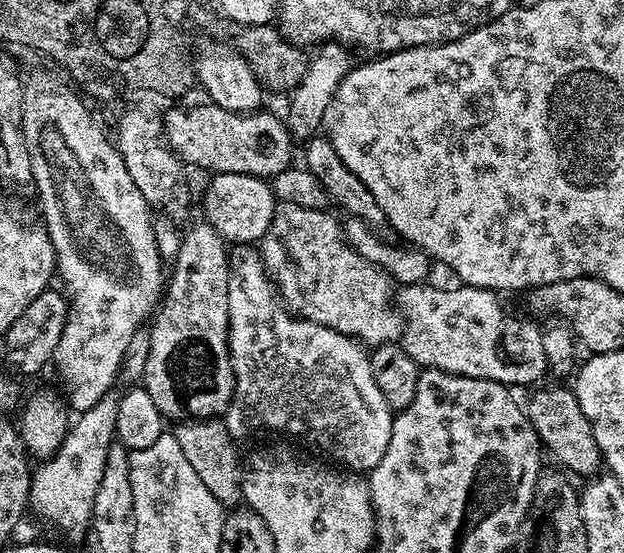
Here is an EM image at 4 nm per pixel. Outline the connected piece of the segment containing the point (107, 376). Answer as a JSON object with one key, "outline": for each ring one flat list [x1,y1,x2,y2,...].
{"outline":[[28,78,23,85,22,130,25,132,26,144,29,145,30,164,33,165,34,189,36,188,36,194,40,197,40,210,44,213,42,225,48,231,50,240,54,244,58,278,64,281,65,287,63,286,63,289,66,291,66,297,69,301,68,319,62,328,62,336,58,340,58,348,54,355,54,367,56,366,56,374,60,377,61,384,64,385,62,394,67,405,73,411,83,412,94,408,96,402,102,400,102,396,110,393,113,389,112,385,117,385,117,374,130,338,134,335,134,332,149,321,150,315,159,307,160,299,166,289,166,266,163,266,165,263,162,261,161,254,156,247,153,208,148,205,142,193,139,192,137,185,134,184,134,180,130,178,130,172,127,171,126,164,117,150,116,142,110,140,109,135,108,138,104,135,103,128,92,119,91,112,84,107,83,102,76,96,77,91,71,85,68,85,69,87,63,86,56,78,32,78,30,80]]}

